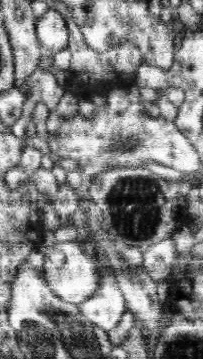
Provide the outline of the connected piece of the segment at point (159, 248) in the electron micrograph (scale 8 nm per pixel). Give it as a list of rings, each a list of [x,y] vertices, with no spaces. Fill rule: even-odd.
[[[169,237],[142,249],[141,255],[142,265],[149,277],[155,281],[165,281],[172,274],[172,264],[178,256],[177,246]]]

